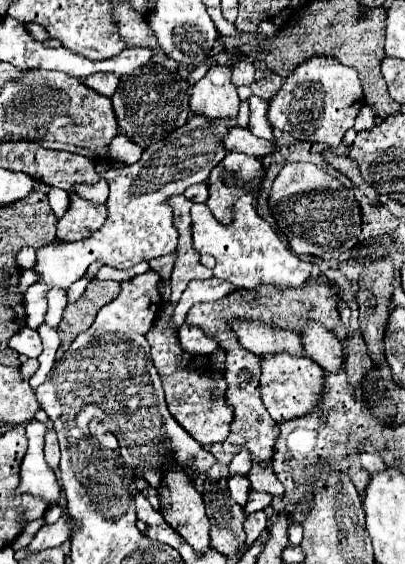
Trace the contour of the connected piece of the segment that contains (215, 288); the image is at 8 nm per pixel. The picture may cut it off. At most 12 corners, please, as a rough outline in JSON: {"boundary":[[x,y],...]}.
{"boundary":[[216,277],[190,281],[170,323],[182,325],[192,305],[218,301],[234,285]]}

